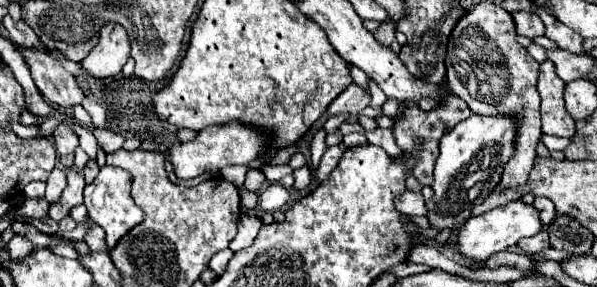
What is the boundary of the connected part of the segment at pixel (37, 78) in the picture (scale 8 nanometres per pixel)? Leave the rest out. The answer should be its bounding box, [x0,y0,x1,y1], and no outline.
[17,45,87,111]

